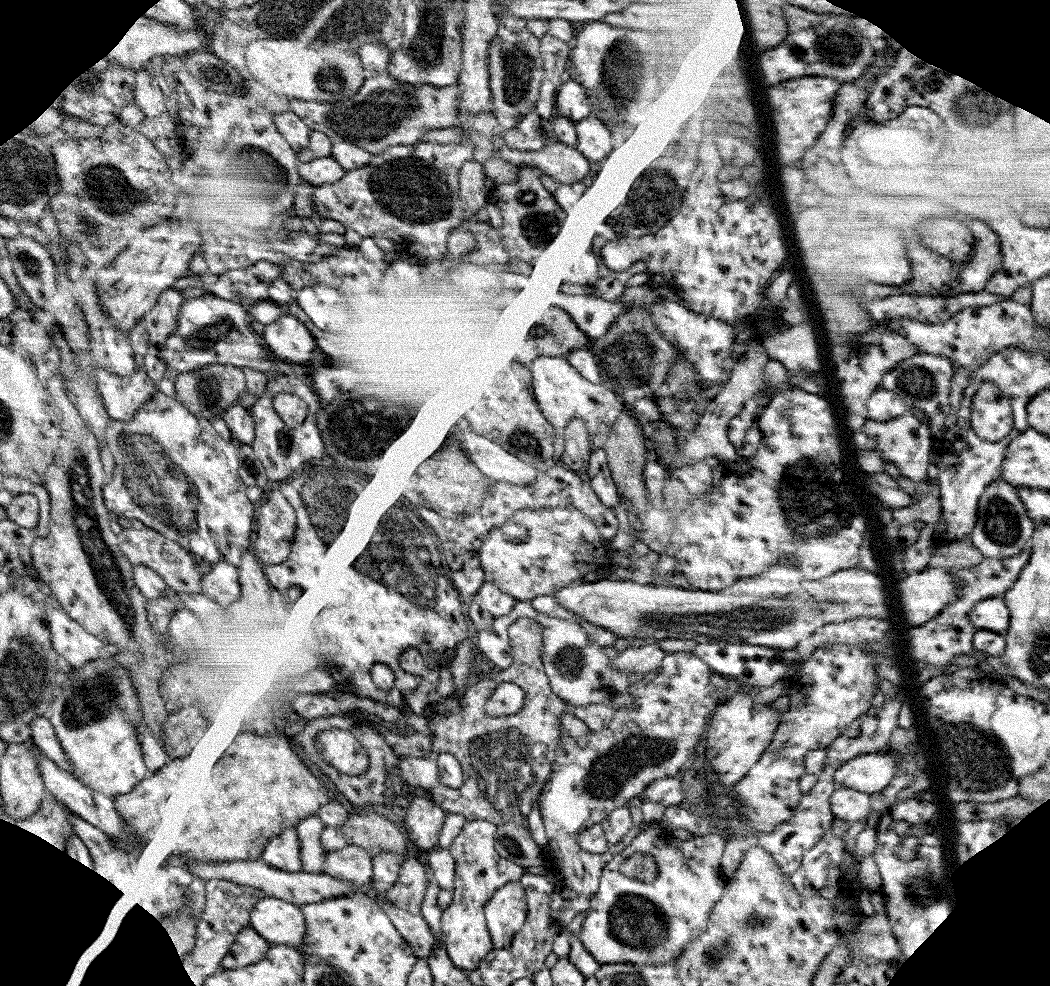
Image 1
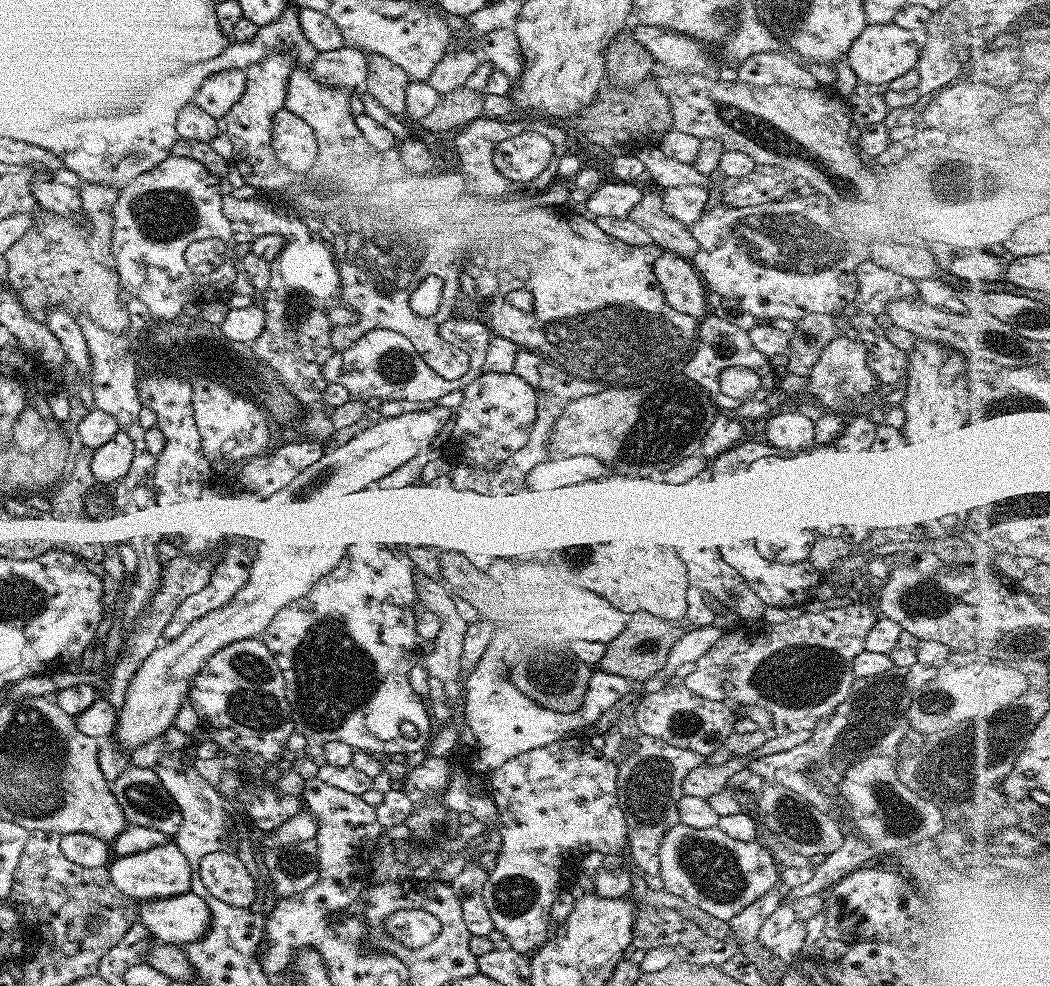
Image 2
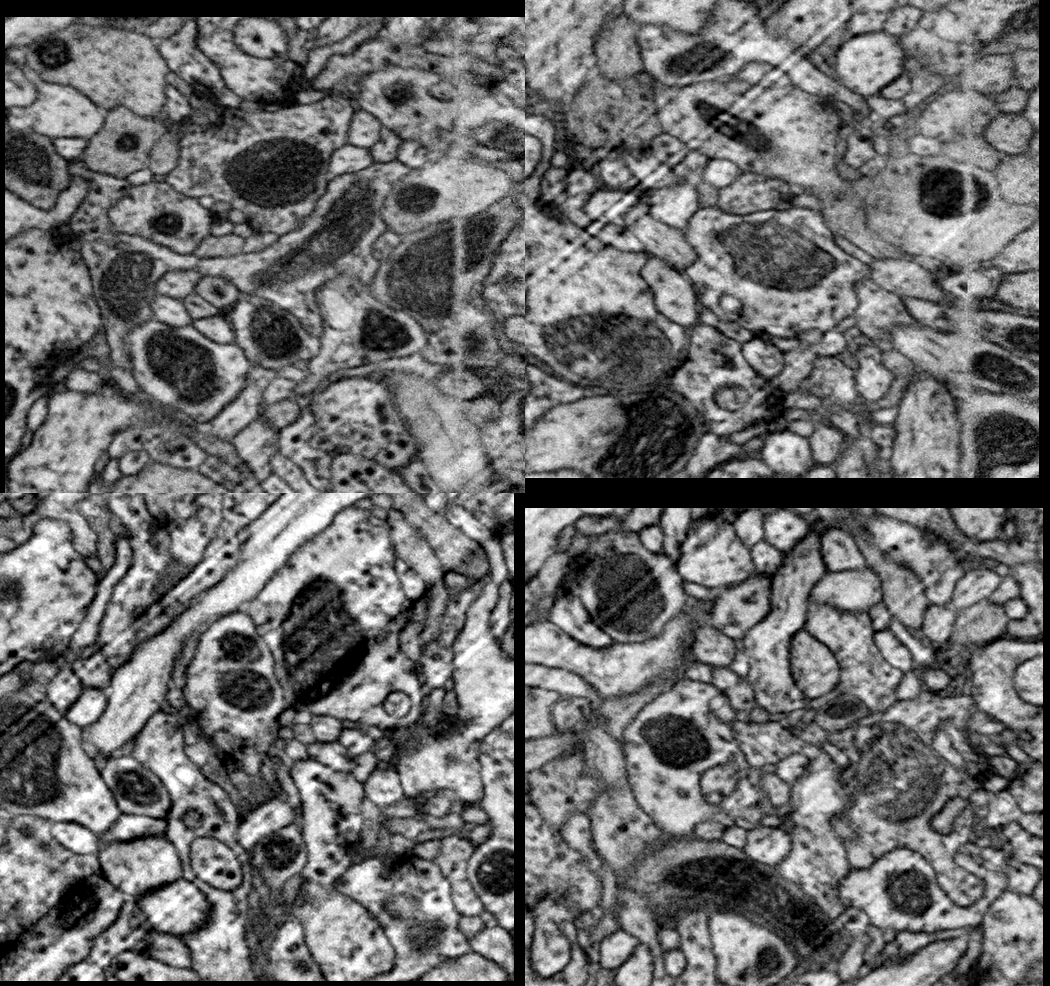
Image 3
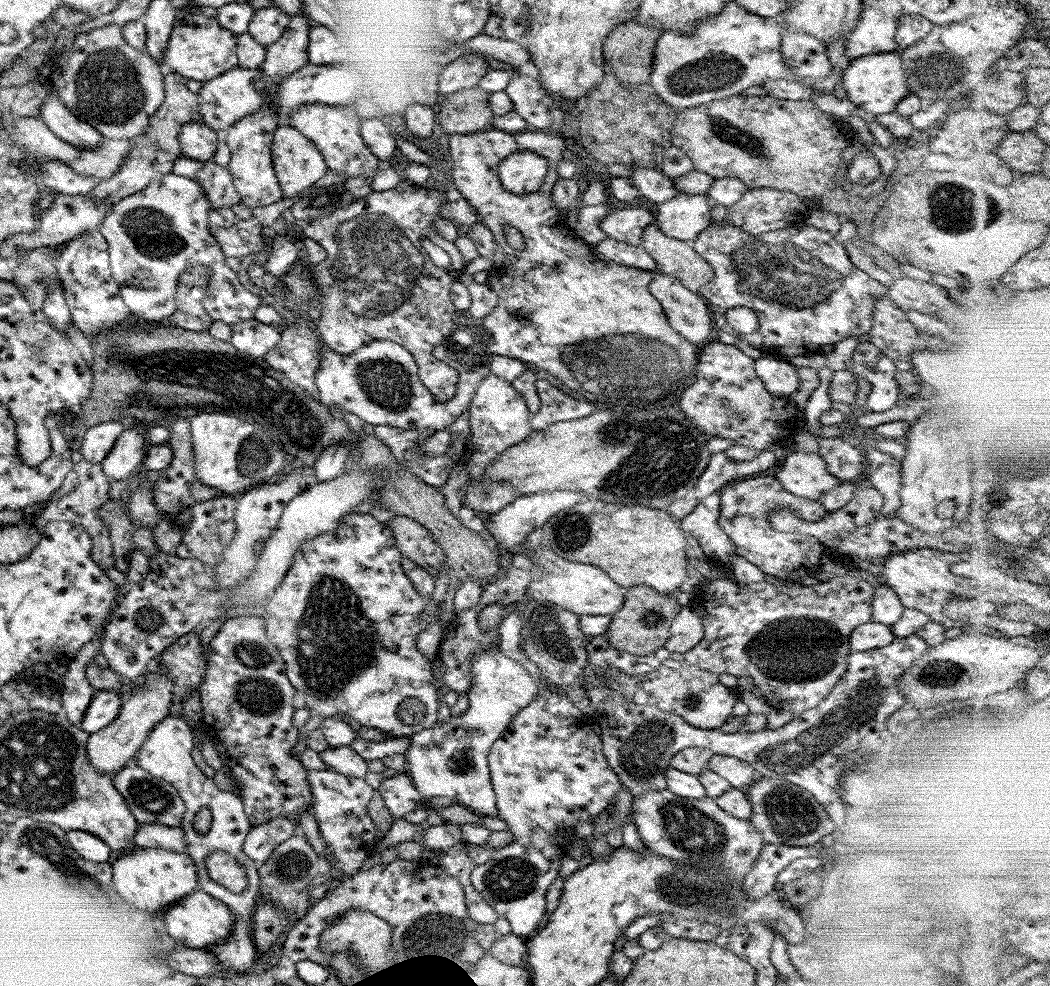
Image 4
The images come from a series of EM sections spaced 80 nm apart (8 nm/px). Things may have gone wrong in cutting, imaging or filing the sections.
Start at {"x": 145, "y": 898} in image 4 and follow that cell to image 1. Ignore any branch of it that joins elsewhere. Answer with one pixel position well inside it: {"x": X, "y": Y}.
{"x": 1033, "y": 460}

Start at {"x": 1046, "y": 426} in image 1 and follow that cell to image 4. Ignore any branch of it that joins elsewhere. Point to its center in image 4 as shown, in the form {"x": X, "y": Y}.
{"x": 197, "y": 921}

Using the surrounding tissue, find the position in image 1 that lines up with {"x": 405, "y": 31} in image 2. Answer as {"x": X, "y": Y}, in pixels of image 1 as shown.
{"x": 355, "y": 930}

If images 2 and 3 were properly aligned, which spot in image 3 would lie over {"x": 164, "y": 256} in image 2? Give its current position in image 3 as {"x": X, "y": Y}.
{"x": 683, "y": 780}

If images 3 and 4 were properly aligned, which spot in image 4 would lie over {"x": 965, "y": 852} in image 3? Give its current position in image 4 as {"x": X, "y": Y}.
{"x": 448, "y": 344}

